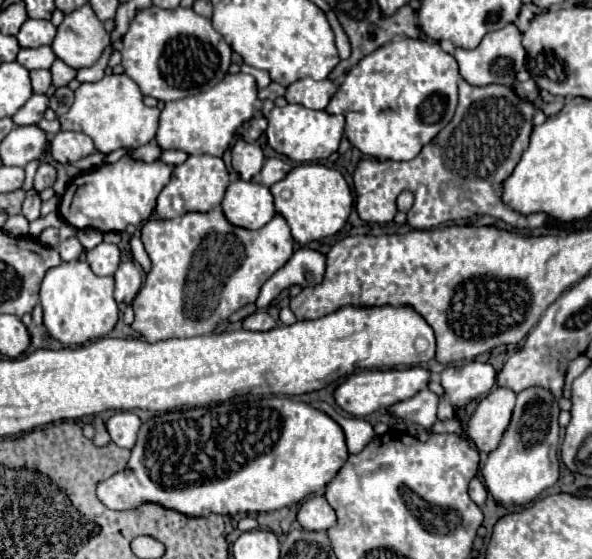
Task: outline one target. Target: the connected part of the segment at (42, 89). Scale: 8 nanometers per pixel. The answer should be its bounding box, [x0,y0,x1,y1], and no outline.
[31,70,51,94]

